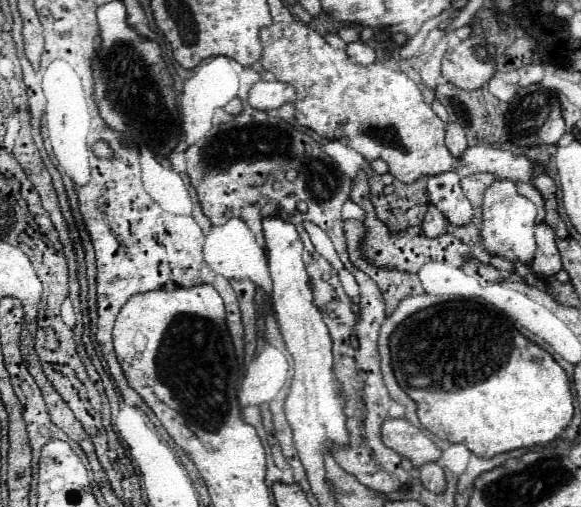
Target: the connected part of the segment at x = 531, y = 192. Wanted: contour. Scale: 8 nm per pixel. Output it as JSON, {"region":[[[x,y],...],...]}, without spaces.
{"region":[[[519,183],[519,193],[523,193],[527,199],[531,199],[537,205],[537,209],[539,209],[537,221],[543,221],[545,219],[545,201],[543,201],[543,195],[539,193],[539,189],[533,183]]]}

